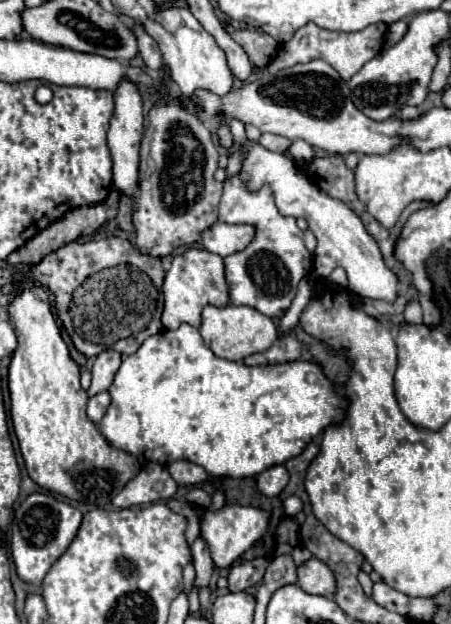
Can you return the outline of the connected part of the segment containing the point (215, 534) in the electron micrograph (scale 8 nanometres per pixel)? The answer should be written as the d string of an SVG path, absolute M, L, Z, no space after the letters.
M223 506L221 510L205 510L199 518L201 538L209 546L215 568L229 568L245 550L249 550L259 536L269 528L269 512L253 506Z

